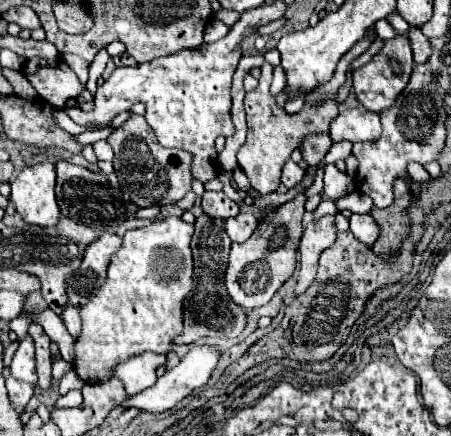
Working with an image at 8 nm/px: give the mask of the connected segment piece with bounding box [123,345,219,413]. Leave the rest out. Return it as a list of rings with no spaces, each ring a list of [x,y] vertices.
[[[199,345],[199,347],[191,349],[191,351],[187,353],[187,357],[183,357],[183,359],[179,361],[179,365],[175,365],[173,369],[167,369],[167,373],[165,373],[163,377],[159,377],[157,383],[155,383],[151,389],[145,389],[143,393],[137,393],[137,395],[129,397],[129,399],[123,403],[123,407],[125,407],[125,409],[137,409],[137,411],[141,411],[141,413],[165,413],[165,411],[177,407],[177,403],[183,401],[193,389],[203,387],[203,385],[209,381],[213,369],[215,369],[215,365],[217,365],[217,361],[219,361],[219,353],[217,353],[213,347]]]

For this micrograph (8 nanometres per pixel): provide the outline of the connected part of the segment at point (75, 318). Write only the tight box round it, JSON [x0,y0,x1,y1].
[61,304,81,337]

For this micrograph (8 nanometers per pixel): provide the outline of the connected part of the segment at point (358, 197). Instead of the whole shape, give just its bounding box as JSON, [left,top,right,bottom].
[336,191,374,214]

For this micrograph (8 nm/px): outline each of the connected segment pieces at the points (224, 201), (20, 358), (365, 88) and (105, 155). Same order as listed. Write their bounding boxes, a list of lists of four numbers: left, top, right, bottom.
[[201,191,239,219],[11,339,37,383],[353,37,413,113],[93,141,114,161]]

